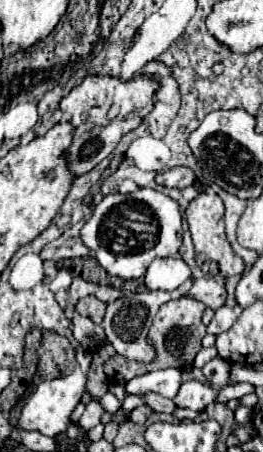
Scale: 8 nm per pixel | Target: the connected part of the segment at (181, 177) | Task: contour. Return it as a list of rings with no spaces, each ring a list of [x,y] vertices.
[[[173,167],[159,175],[159,181],[163,187],[177,187],[177,189],[185,189],[185,187],[193,185],[193,179],[195,179],[195,175],[189,167]]]

